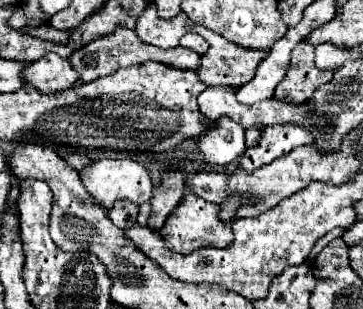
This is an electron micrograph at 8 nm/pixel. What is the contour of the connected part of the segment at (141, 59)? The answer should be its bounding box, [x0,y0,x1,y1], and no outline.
[70,28,198,82]

